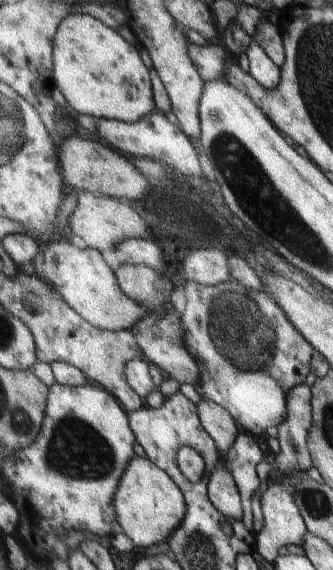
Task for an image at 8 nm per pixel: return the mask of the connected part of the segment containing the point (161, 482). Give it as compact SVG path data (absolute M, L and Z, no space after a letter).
M136 456L126 467L124 477L121 478L120 485L116 491L116 512L119 524L123 531L135 538L135 541L141 547L151 547L151 545L159 545L159 543L169 543L173 533L184 522L188 515L188 501L186 500L184 491L177 485L177 482L163 471L156 463L149 458Z

